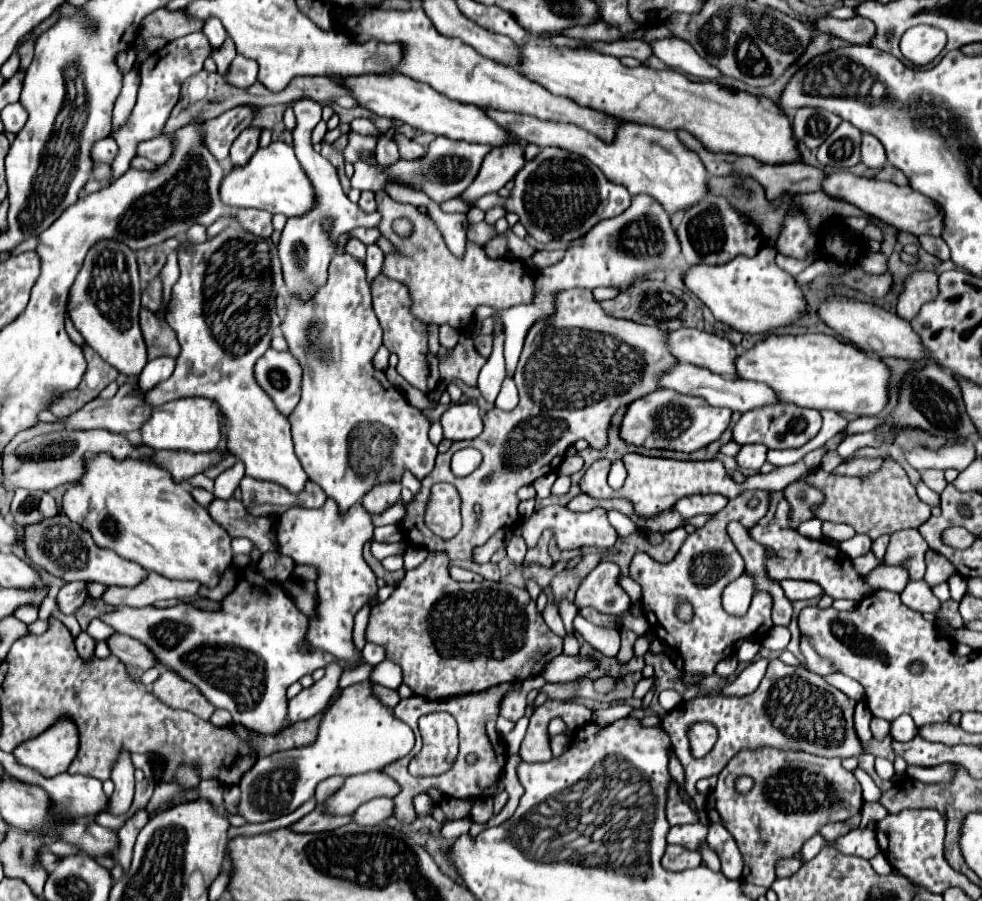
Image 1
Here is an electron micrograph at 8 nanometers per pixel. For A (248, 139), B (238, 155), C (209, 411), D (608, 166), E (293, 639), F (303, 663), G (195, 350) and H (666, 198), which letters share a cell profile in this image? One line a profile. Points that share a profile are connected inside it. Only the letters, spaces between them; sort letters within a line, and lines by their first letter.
A B
C
D H
E F
G

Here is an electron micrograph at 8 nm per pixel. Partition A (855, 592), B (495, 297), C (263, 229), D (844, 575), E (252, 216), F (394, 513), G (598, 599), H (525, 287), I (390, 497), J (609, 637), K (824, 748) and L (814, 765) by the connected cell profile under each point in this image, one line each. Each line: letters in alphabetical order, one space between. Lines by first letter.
A D
B H
C E
F
G
I
J
K
L

